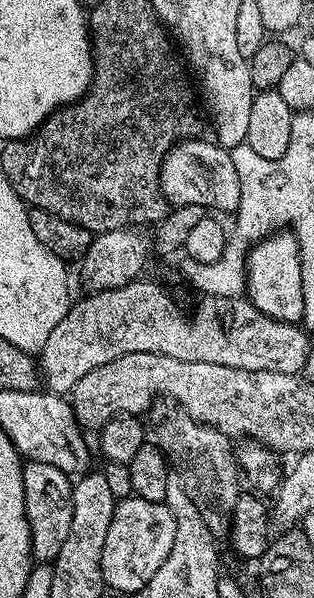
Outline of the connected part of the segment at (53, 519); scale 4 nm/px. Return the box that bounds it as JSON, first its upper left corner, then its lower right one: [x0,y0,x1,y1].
[23,462,73,564]

